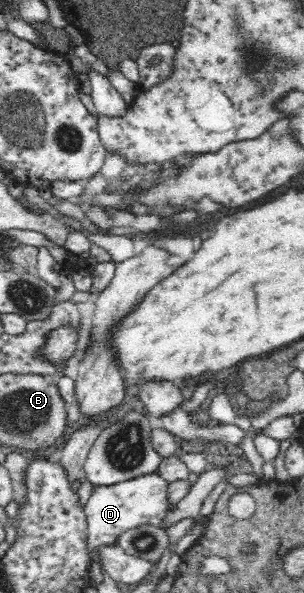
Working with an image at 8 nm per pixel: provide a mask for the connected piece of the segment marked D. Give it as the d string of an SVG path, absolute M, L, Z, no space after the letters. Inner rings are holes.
M160 471L142 473L132 480L125 480L110 487L95 486L87 504L85 514L88 522L90 550L100 545L111 544L122 534L144 527L167 529L169 512L176 503L170 499L170 484Z

